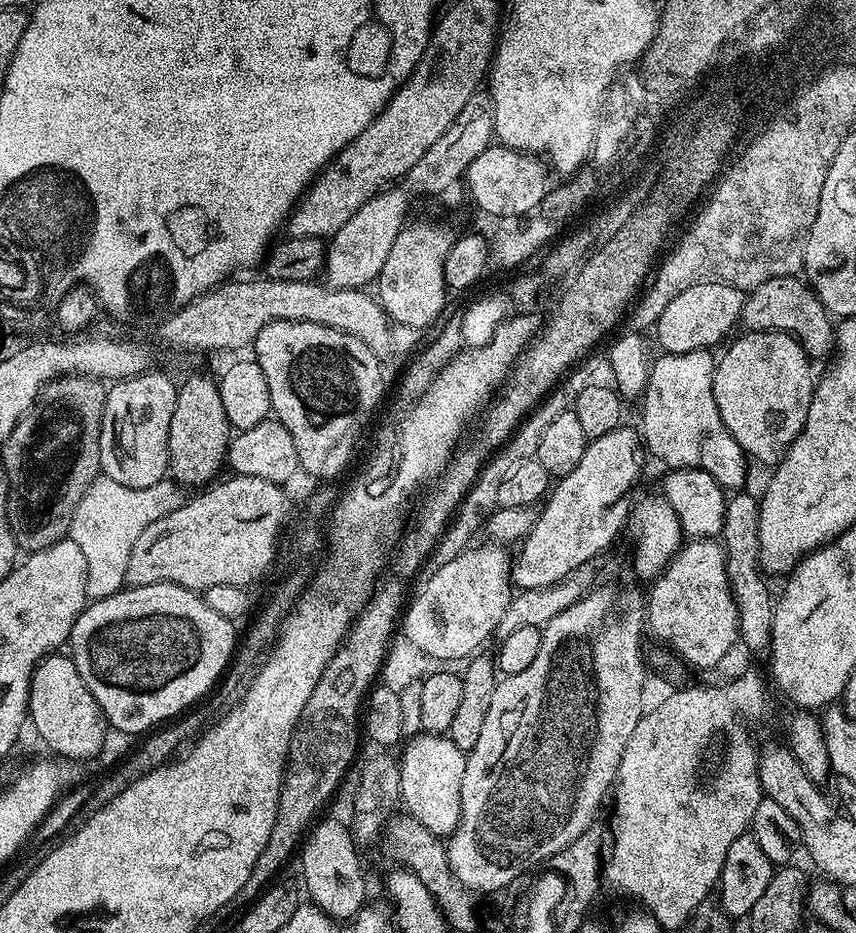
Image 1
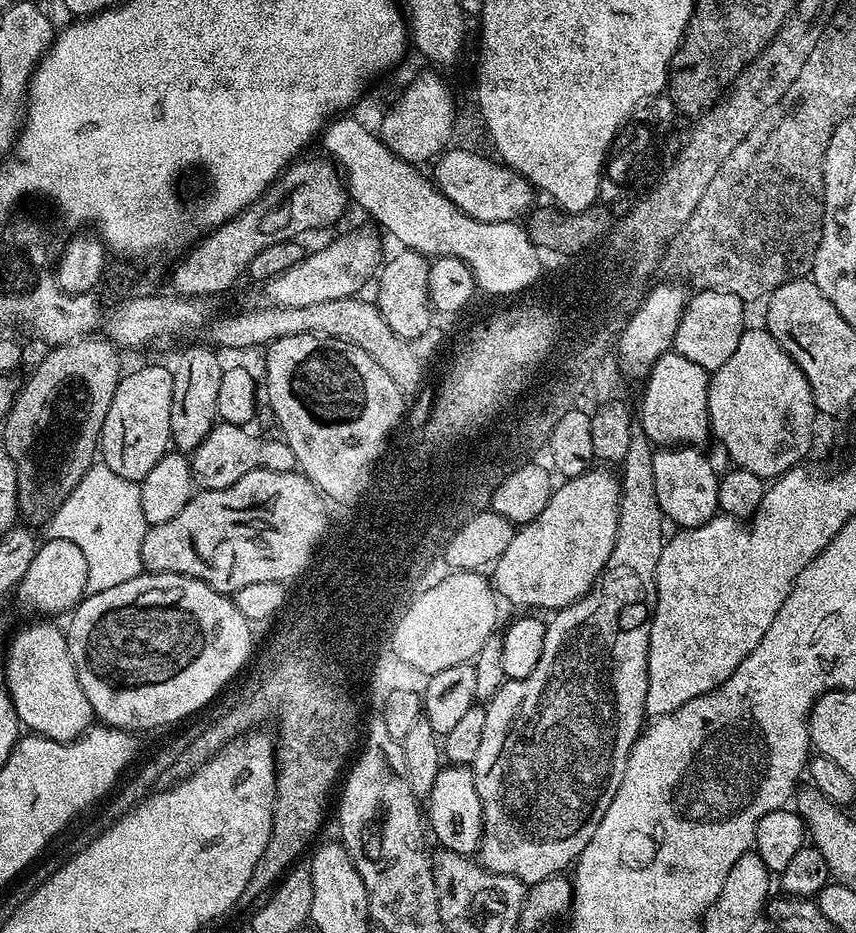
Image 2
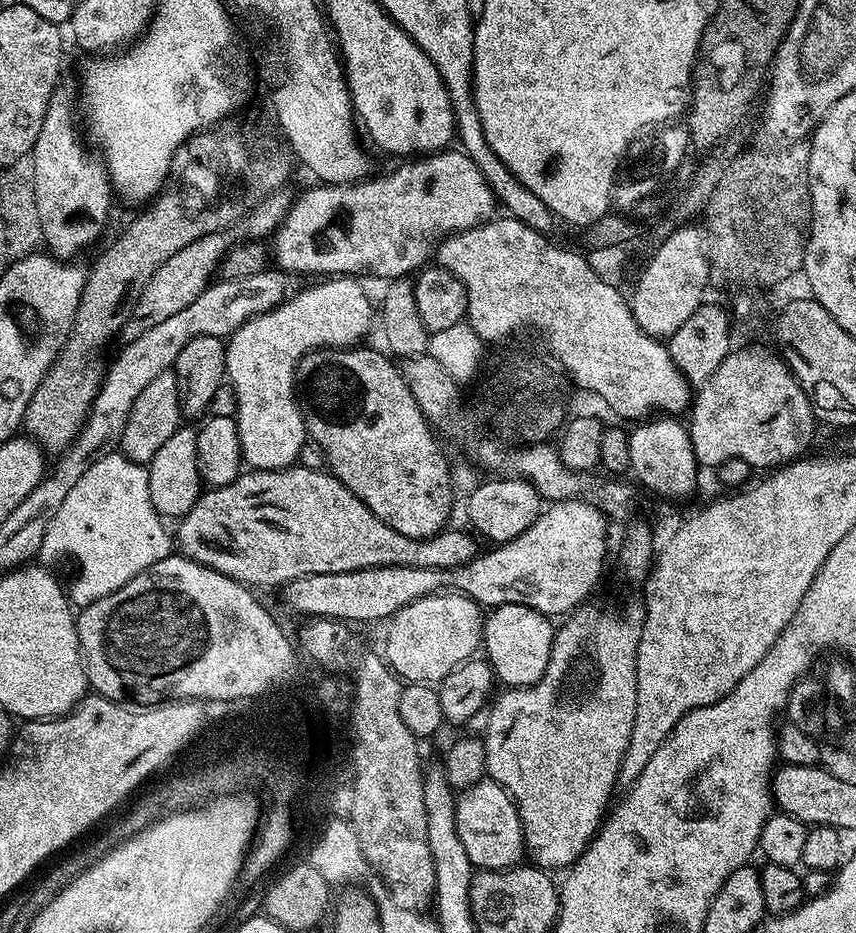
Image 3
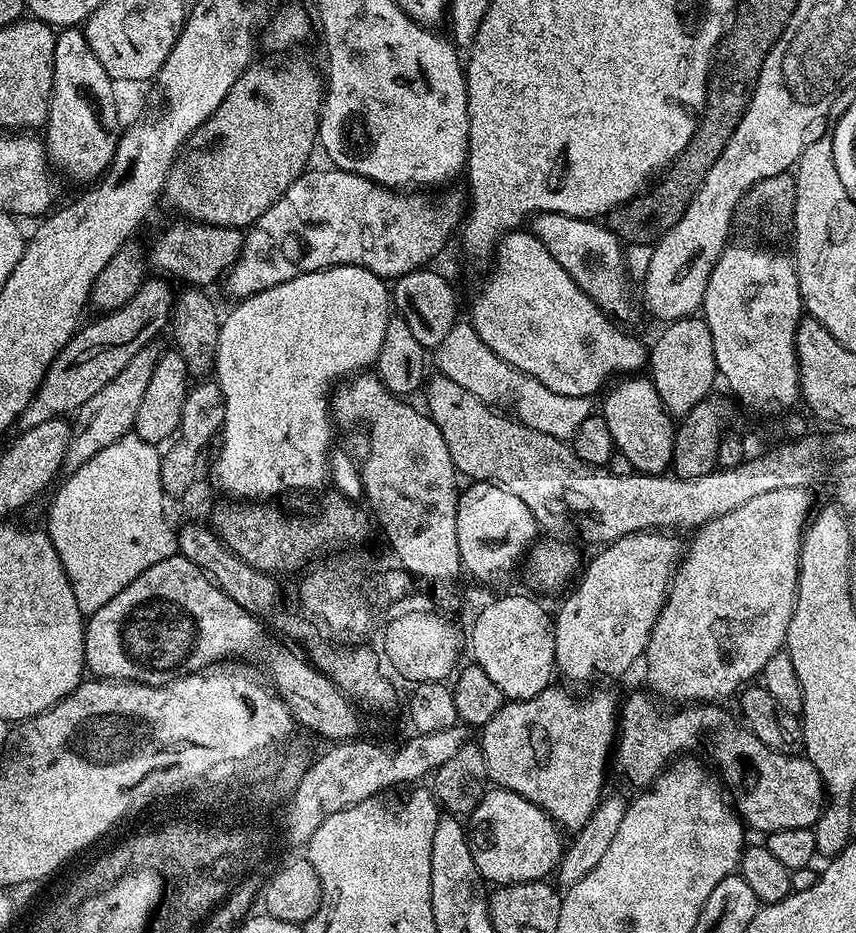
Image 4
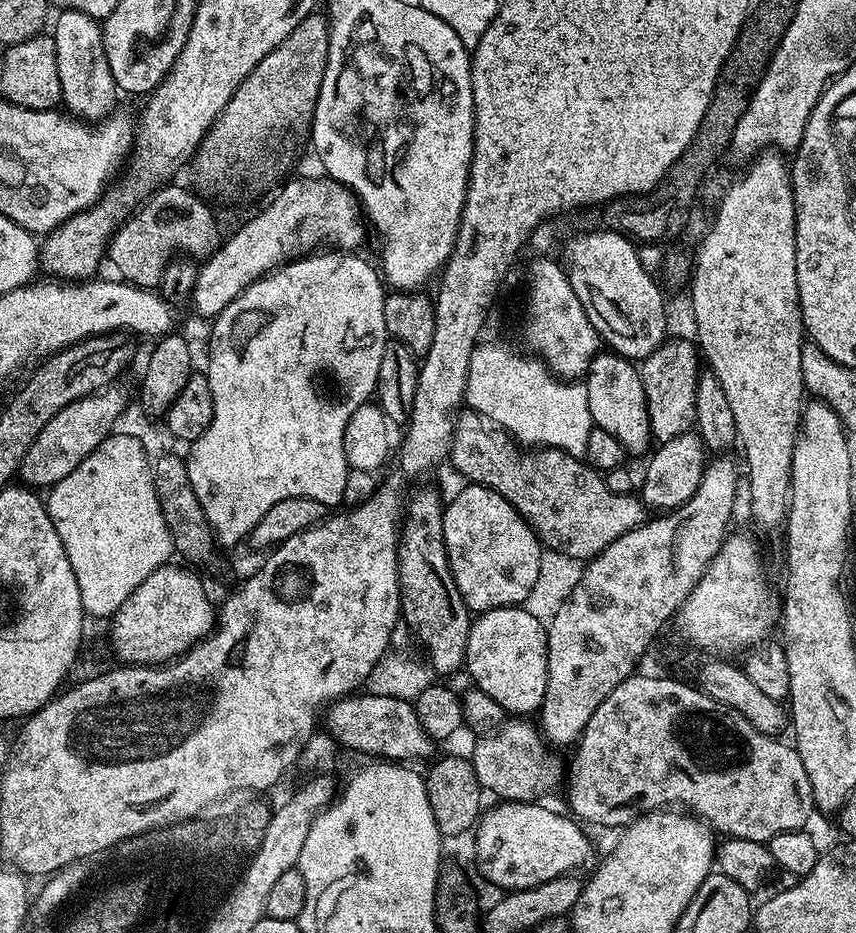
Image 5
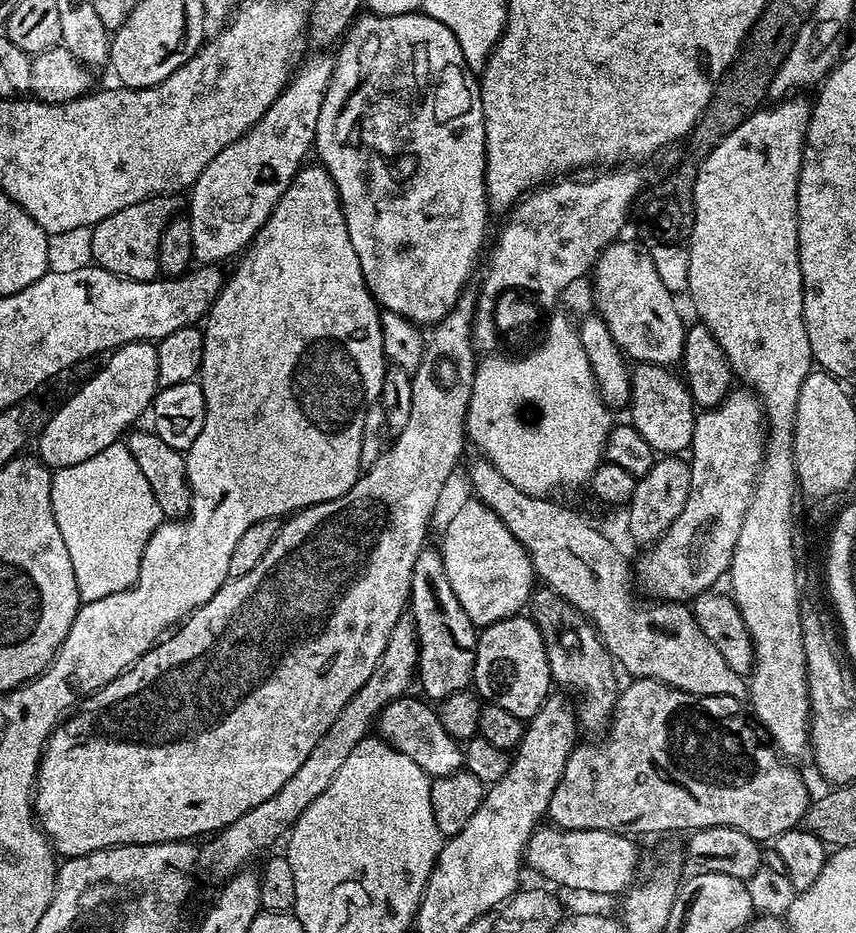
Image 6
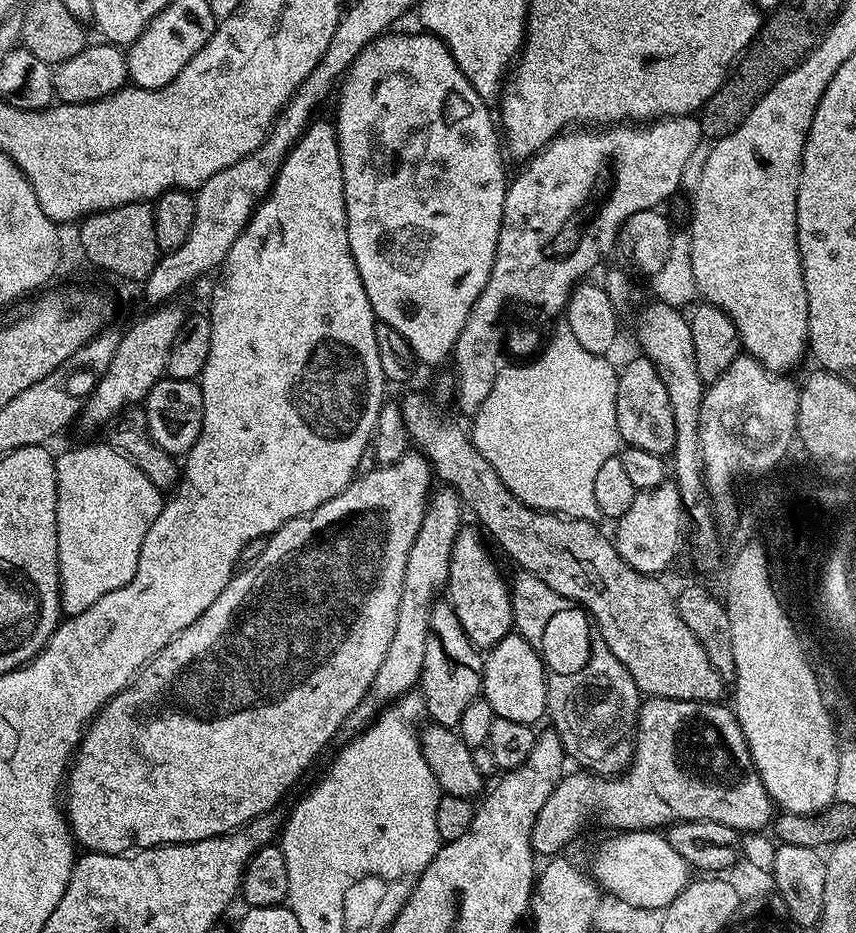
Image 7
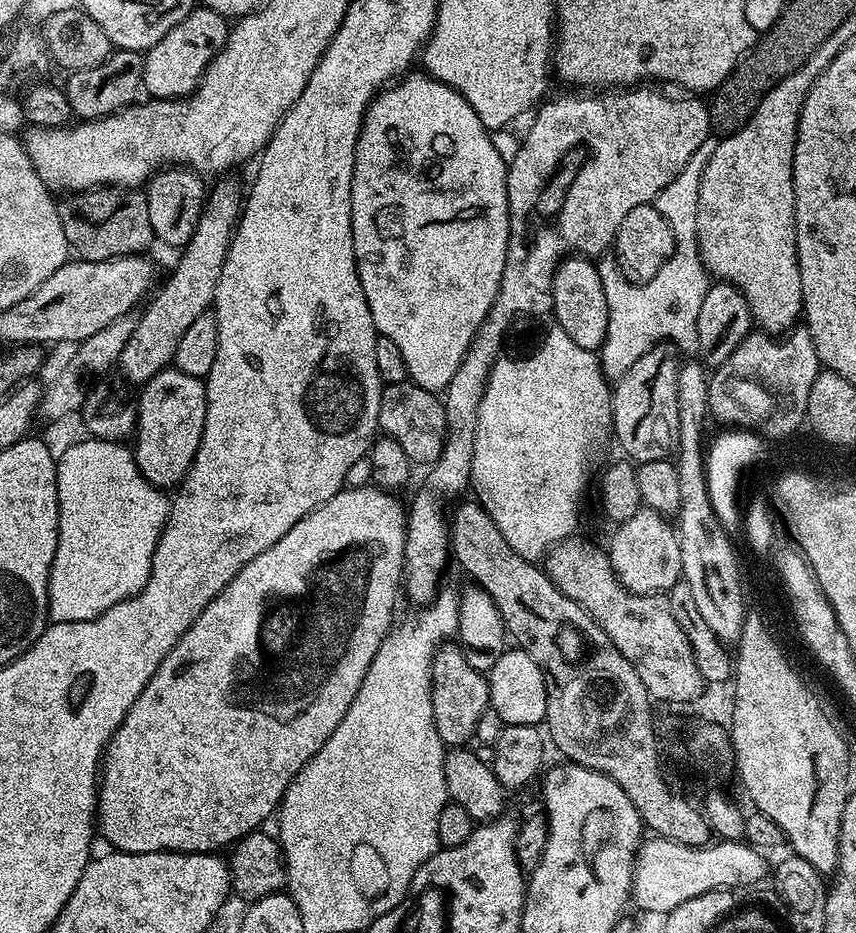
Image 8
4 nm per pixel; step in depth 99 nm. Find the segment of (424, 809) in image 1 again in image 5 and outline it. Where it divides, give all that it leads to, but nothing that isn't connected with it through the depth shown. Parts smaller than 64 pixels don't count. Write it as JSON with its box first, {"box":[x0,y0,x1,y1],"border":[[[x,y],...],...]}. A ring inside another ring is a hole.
{"box":[474,800,592,893],"border":[[[522,800],[496,802],[476,822],[474,837],[480,872],[494,887],[504,888],[500,890],[505,893],[537,888],[542,882],[550,882],[550,878],[575,873],[580,870],[576,868],[592,860],[592,844],[585,829],[571,815],[559,816],[542,805]]]}

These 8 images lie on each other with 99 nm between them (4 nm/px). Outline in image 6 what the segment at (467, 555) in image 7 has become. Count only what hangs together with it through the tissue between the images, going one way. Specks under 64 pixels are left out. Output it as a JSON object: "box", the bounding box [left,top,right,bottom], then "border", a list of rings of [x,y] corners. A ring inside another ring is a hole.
{"box":[438,498,534,629],"border":[[[469,498],[448,520],[444,528],[444,541],[438,544],[442,562],[446,566],[446,578],[450,582],[450,590],[454,590],[454,598],[466,610],[466,618],[476,625],[477,629],[488,628],[494,622],[502,622],[511,616],[521,615],[531,601],[534,591],[534,573],[532,563],[518,538],[506,530],[506,522],[490,510],[481,500]]]}

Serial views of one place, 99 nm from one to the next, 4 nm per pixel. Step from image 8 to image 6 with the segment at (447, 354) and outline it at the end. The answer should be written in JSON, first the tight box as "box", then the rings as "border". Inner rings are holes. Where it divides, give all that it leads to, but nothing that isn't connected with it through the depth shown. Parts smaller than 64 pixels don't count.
{"box":[315,11,490,326],"border":[[[423,11],[393,16],[361,15],[352,21],[352,26],[343,37],[339,48],[340,52],[335,53],[336,65],[332,71],[330,86],[322,102],[322,114],[318,114],[315,155],[320,155],[317,156],[319,163],[324,165],[338,190],[340,208],[344,211],[346,230],[350,234],[354,254],[358,254],[364,281],[377,305],[383,311],[402,314],[418,326],[435,326],[448,317],[460,297],[465,295],[467,288],[464,287],[476,268],[476,259],[484,248],[484,235],[488,232],[490,209],[486,194],[486,126],[477,73],[466,66],[466,58],[462,58],[462,46],[458,46],[458,38],[454,38],[454,34],[450,34],[450,30],[446,30],[446,26],[438,22],[438,18],[425,16]]]}

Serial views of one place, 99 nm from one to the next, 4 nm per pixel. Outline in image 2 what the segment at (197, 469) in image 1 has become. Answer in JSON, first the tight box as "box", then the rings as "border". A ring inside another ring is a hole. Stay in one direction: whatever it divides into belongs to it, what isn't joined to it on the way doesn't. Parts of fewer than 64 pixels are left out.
{"box":[170,344,225,454],"border":[[[196,344],[180,356],[180,361],[172,368],[174,394],[170,402],[170,430],[172,444],[181,453],[188,454],[204,441],[206,434],[218,423],[218,390],[222,383],[225,365],[211,352],[211,347]]]}

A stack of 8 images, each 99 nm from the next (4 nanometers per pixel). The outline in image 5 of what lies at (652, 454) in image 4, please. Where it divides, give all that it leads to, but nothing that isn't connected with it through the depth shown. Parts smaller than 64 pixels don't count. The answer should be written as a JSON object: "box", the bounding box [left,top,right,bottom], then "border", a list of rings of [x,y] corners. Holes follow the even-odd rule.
{"box":[584,350,652,455],"border":[[[602,350],[591,360],[584,375],[584,385],[593,425],[618,438],[627,453],[645,455],[649,451],[650,442],[652,443],[652,435],[639,367],[624,356]]]}

